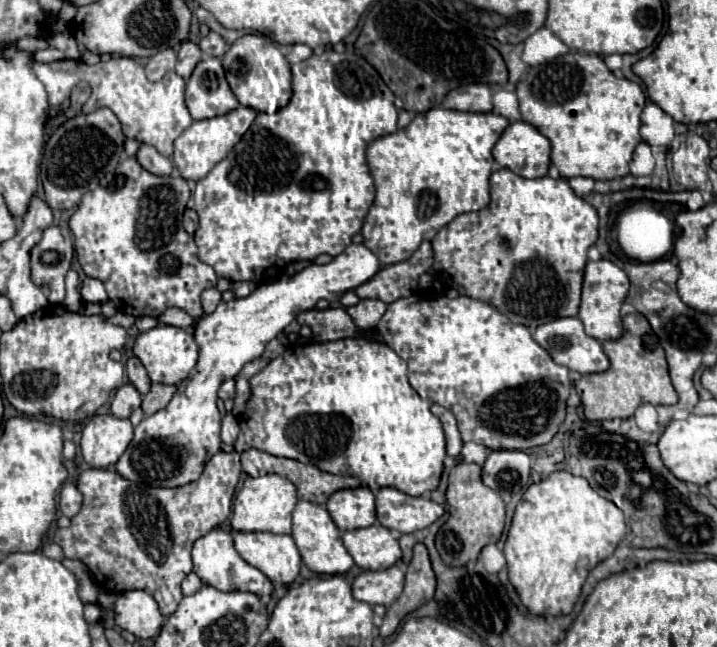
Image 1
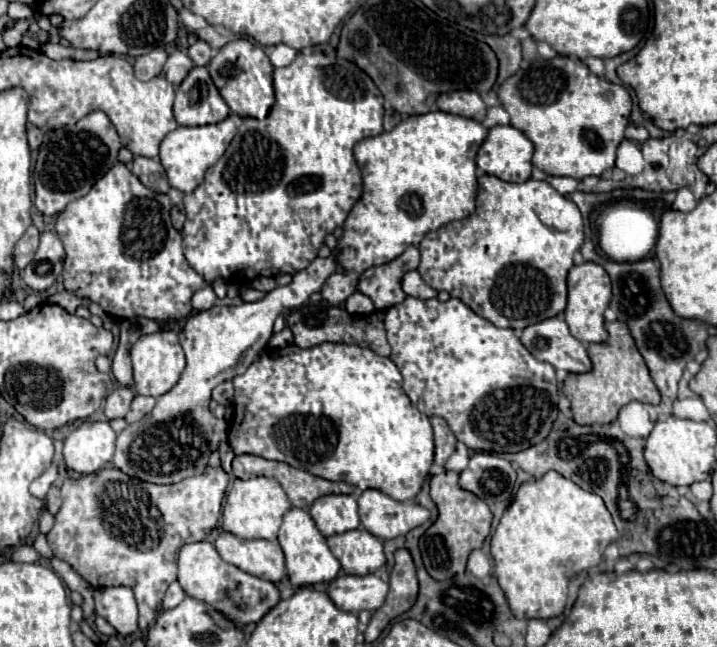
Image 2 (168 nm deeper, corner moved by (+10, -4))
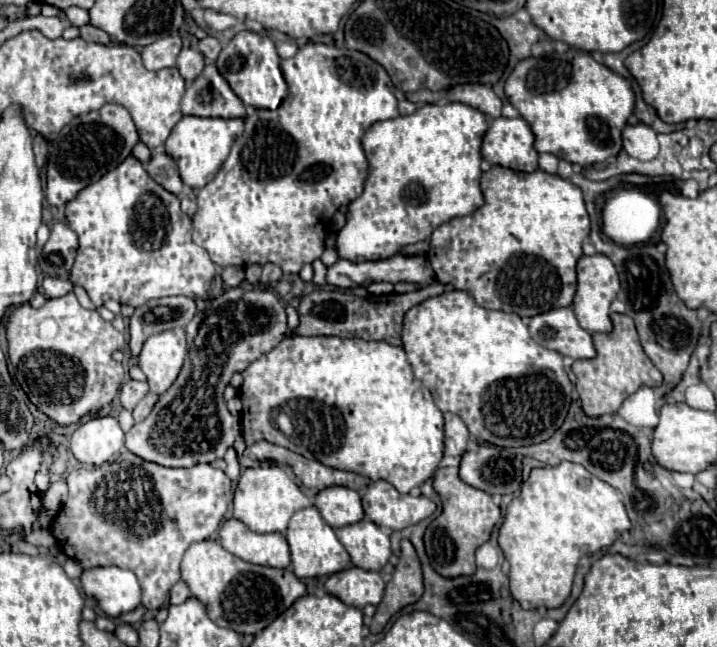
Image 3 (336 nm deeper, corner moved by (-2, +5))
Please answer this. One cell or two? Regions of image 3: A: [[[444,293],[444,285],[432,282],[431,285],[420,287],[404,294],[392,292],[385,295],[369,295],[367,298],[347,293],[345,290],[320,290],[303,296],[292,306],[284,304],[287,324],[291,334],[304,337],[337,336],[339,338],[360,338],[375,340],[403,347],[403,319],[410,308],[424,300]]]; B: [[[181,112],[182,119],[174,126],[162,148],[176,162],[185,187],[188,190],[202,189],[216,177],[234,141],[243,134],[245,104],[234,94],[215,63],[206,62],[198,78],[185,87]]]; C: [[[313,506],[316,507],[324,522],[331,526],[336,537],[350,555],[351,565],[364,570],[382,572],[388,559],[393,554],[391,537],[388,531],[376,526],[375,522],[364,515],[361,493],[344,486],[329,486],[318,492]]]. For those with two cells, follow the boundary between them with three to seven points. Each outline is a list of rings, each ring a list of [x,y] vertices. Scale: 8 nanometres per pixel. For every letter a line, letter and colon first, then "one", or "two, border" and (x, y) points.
A: two, border (295, 304), (299, 315), (299, 322), (293, 333)
B: two, border (183, 115), (213, 116), (243, 118)
C: two, border (364, 517), (354, 523), (334, 529)

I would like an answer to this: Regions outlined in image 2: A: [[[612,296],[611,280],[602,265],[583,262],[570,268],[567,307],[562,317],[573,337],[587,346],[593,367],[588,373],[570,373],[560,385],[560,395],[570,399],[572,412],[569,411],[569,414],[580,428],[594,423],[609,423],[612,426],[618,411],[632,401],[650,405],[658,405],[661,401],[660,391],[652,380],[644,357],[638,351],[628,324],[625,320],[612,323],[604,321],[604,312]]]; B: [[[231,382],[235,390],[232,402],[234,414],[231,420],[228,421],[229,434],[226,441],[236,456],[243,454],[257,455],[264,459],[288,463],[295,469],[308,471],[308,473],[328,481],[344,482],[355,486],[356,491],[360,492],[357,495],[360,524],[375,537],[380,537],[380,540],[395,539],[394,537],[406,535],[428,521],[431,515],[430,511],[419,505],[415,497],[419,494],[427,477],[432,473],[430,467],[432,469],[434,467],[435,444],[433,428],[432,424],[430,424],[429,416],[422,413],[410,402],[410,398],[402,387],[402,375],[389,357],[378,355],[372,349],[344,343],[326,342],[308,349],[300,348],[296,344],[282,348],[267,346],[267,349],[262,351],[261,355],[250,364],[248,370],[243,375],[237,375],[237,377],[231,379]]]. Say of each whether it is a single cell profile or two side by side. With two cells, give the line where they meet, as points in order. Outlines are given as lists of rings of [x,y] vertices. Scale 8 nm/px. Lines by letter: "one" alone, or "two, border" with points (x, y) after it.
A: two, border (605, 322), (607, 337), (602, 342), (590, 342), (586, 345)
B: two, border (360, 492), (366, 488), (377, 488), (397, 500), (415, 499)

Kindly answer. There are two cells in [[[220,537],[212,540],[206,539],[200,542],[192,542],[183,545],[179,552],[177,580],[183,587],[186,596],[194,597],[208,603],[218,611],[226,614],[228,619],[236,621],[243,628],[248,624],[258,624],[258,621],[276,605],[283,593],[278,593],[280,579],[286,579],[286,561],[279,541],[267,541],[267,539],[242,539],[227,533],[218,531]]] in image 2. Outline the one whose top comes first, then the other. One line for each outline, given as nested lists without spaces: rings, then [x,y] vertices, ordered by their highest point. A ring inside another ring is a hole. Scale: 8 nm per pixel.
[[[218,531],[220,537],[212,539],[220,557],[235,565],[241,571],[280,585],[280,579],[286,579],[286,561],[279,541],[267,539],[242,539]]]
[[[210,539],[183,545],[178,559],[178,583],[186,596],[194,597],[208,603],[218,611],[226,614],[228,619],[236,621],[243,628],[258,621],[276,605],[283,593],[278,593],[279,585],[260,579],[250,573],[241,571],[235,565],[226,563]]]

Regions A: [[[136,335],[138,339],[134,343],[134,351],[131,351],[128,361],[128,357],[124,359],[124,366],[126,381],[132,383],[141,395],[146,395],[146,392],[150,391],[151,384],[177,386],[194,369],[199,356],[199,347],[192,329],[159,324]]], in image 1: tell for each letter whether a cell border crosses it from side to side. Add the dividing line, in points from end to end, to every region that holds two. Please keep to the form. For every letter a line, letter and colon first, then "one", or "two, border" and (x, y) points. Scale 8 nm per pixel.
A: two, border (130, 354), (139, 360), (151, 383)

